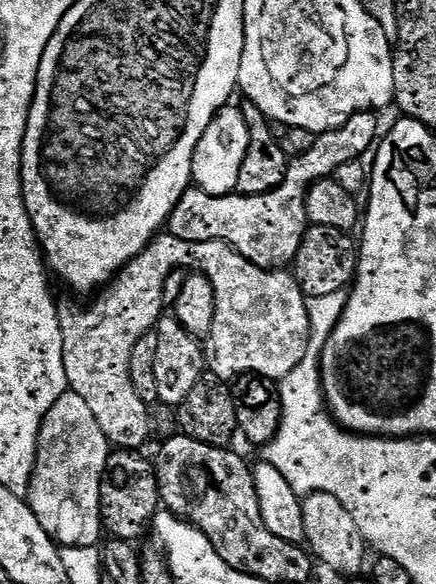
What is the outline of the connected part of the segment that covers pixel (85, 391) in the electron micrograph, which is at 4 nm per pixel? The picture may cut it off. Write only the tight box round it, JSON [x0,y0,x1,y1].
[58,232,313,451]

